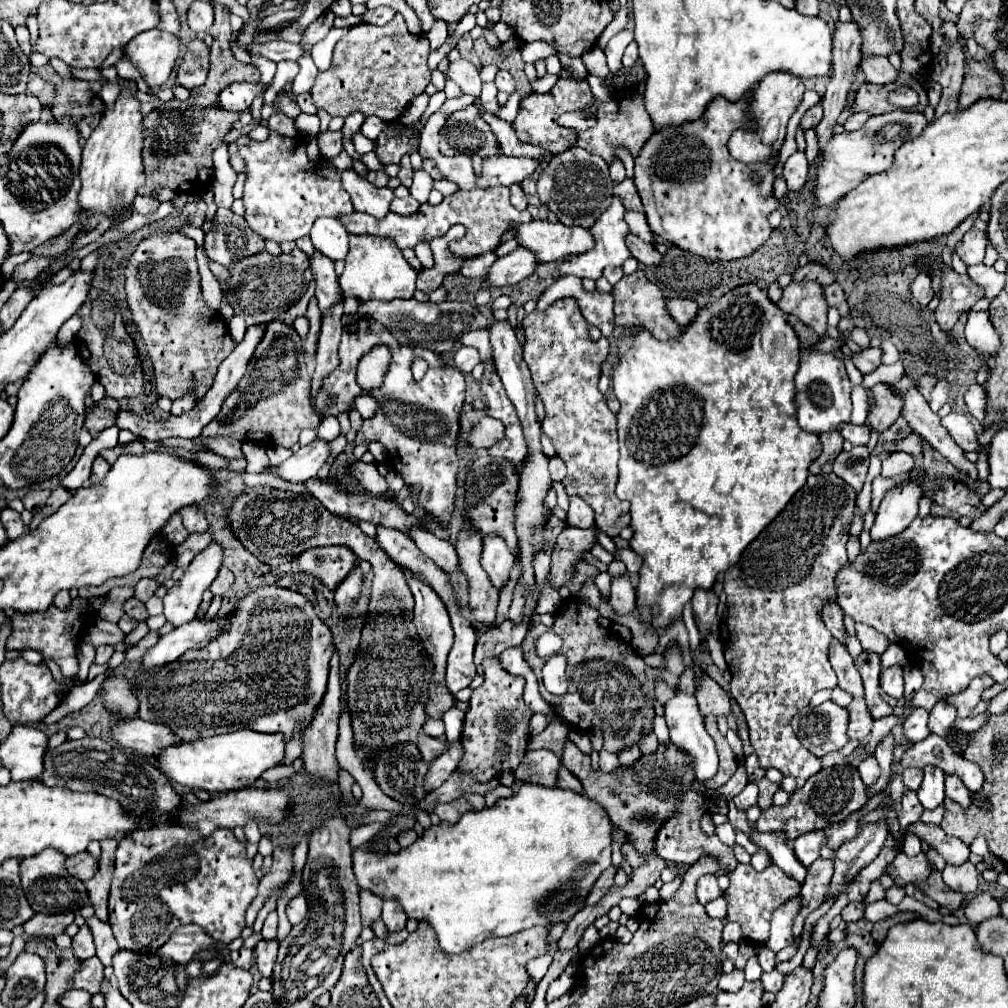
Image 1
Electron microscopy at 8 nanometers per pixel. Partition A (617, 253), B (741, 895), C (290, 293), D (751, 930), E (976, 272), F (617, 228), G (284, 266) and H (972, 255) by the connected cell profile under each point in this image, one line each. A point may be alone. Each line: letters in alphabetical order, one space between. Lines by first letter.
A F
B D
C G
E
H

